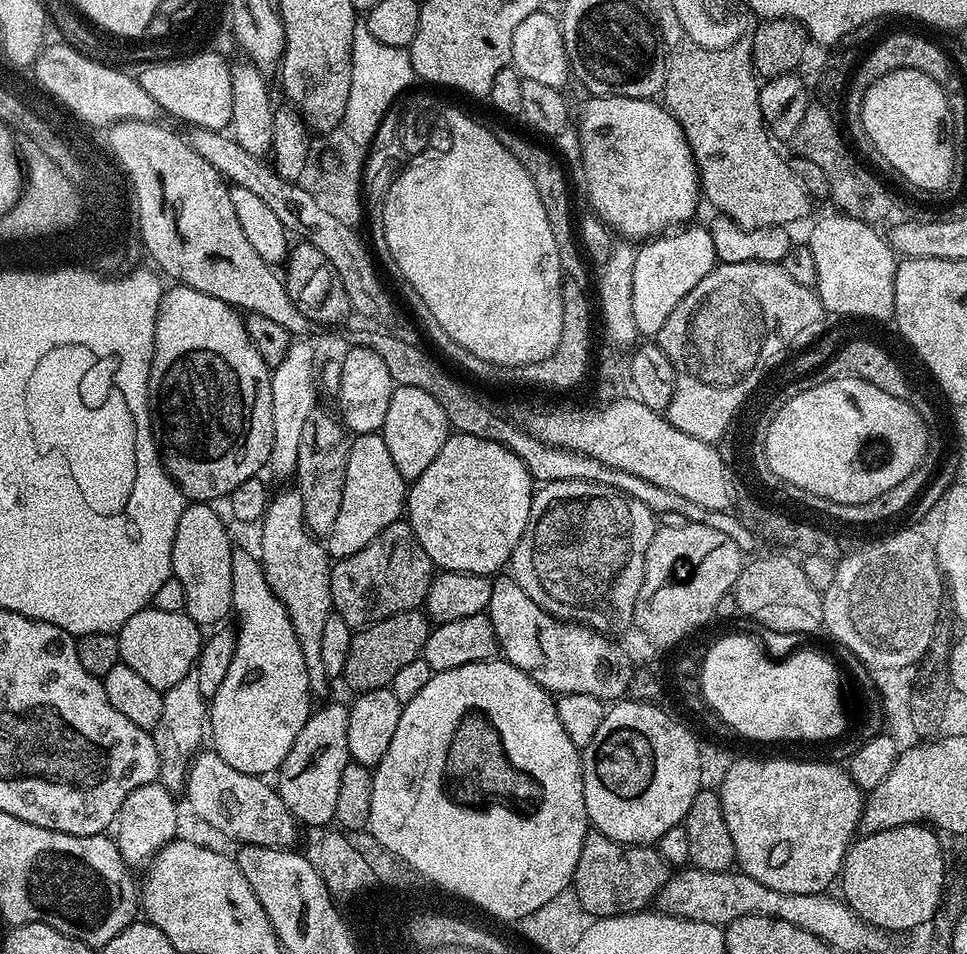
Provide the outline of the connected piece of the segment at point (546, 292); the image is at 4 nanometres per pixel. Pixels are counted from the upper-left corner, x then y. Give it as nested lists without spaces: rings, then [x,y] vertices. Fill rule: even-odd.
[[[460,111],[460,124],[456,124],[456,148],[444,156],[444,160],[432,160],[432,164],[420,164],[420,168],[412,168],[396,188],[392,188],[392,196],[384,196],[382,220],[388,220],[388,232],[385,235],[390,254],[400,271],[399,279],[407,287],[412,288],[426,302],[426,310],[434,314],[438,326],[458,342],[458,346],[469,357],[477,356],[490,365],[505,364],[509,370],[515,370],[524,364],[542,363],[548,356],[554,354],[562,335],[562,269],[558,246],[554,242],[554,234],[550,234],[550,222],[546,222],[546,210],[542,206],[542,198],[538,198],[538,190],[534,190],[534,182],[530,182],[530,174],[506,150],[495,131],[491,132],[484,124],[479,124],[467,111]]]

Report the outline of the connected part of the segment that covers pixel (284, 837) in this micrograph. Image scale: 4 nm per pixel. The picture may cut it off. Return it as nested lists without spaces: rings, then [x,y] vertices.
[[[201,750],[188,766],[184,792],[192,812],[216,832],[237,840],[237,845],[253,844],[271,848],[292,848],[296,840],[298,821],[282,802],[279,791],[268,785],[267,779],[234,770],[215,750]]]

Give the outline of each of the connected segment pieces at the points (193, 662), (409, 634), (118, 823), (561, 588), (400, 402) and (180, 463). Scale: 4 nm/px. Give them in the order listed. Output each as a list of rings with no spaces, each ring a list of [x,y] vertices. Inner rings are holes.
[[[154,607],[143,608],[134,618],[130,618],[120,627],[118,639],[120,641],[120,659],[130,670],[137,672],[150,686],[164,692],[177,682],[182,682],[188,672],[193,671],[197,665],[202,645],[201,625],[196,624],[188,617],[187,612],[171,612],[170,610],[158,610]]]
[[[423,611],[394,614],[385,620],[379,620],[368,627],[359,629],[353,635],[352,649],[346,658],[342,677],[353,688],[353,693],[369,692],[375,688],[391,685],[394,674],[402,670],[409,662],[421,659],[430,631],[430,621]]]
[[[159,782],[140,786],[138,790],[126,794],[126,802],[122,802],[114,821],[114,839],[129,869],[143,869],[151,864],[162,846],[177,839],[176,800],[177,797]]]
[[[563,480],[541,489],[532,497],[526,530],[510,561],[510,575],[558,621],[587,625],[603,634],[629,627],[657,517],[642,502],[601,484]]]
[[[418,386],[393,387],[382,435],[394,466],[398,466],[398,474],[402,474],[405,482],[411,482],[417,480],[430,462],[434,462],[438,450],[442,450],[449,438],[450,425],[446,410],[442,410],[442,406],[438,406],[438,402],[434,402],[426,390],[418,390]]]
[[[176,284],[160,297],[160,309],[156,315],[154,330],[154,354],[150,366],[150,382],[148,383],[148,413],[152,416],[152,436],[160,449],[160,458],[164,469],[168,471],[172,481],[180,487],[180,492],[192,502],[223,501],[242,482],[257,475],[267,465],[274,446],[274,410],[272,409],[272,374],[267,362],[254,350],[250,338],[244,329],[241,313],[218,298],[210,298],[210,294],[202,294],[198,290],[188,288],[184,284]]]

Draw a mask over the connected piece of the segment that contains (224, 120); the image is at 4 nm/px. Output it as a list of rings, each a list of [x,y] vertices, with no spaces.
[[[200,52],[183,58],[165,60],[163,64],[146,64],[139,69],[142,90],[158,102],[161,113],[177,116],[193,128],[219,132],[232,123],[232,69],[216,52]]]

